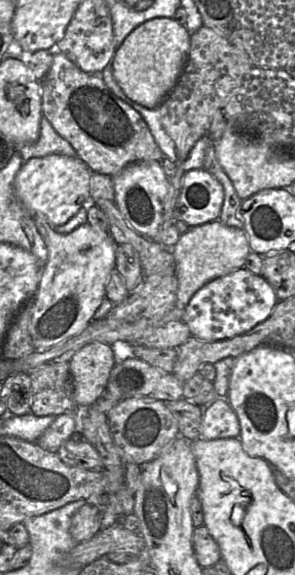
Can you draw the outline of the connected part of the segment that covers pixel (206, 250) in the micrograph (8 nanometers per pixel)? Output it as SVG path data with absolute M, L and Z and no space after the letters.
M218 219L191 227L181 234L172 252L178 279L176 304L179 308L185 308L192 296L209 281L243 268L251 250L244 229L230 227Z

